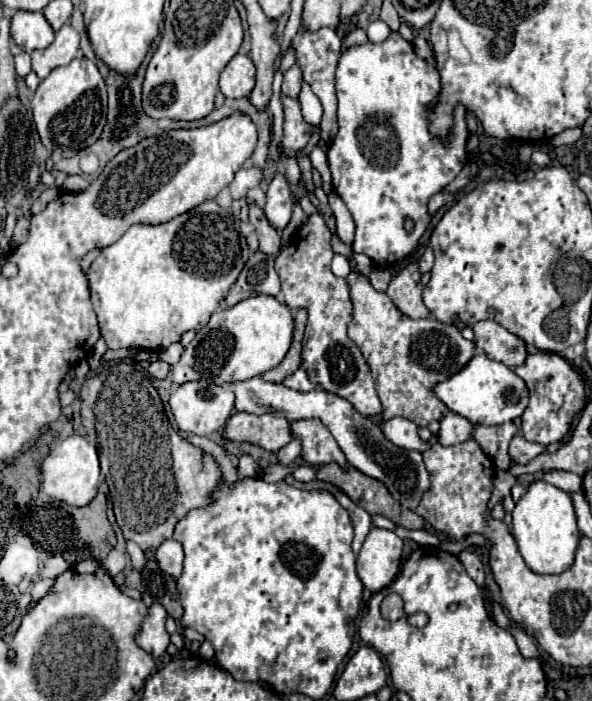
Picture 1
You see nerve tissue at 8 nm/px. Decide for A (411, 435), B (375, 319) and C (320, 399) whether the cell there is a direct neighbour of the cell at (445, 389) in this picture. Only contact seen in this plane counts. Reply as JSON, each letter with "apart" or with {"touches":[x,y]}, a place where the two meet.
{"A":"apart","B":{"touches":[446,378]},"C":"apart"}

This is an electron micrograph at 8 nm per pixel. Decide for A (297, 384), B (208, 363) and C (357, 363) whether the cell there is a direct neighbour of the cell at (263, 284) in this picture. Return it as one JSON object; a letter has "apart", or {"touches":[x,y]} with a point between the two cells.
{"A":"apart","B":{"touches":[252,296]},"C":{"touches":[278,276]}}

